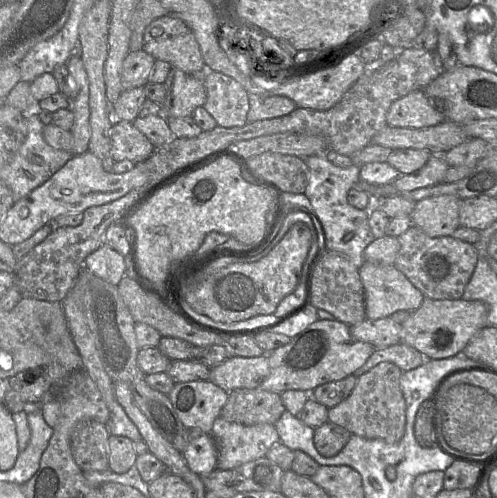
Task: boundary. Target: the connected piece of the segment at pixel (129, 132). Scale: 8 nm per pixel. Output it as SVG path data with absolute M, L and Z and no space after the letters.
M115 120L110 129L111 155L114 161L131 160L135 163L149 158L156 147L132 122Z

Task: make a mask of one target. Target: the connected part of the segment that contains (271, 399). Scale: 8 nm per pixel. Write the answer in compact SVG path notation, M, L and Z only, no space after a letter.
M260 387L237 389L229 392L228 400L221 410L221 417L246 426L275 425L285 410L281 394Z

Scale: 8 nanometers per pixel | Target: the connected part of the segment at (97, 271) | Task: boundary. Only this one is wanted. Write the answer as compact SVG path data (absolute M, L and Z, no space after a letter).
M103 244L88 255L84 261L84 268L97 277L118 286L125 275L125 257L107 244Z

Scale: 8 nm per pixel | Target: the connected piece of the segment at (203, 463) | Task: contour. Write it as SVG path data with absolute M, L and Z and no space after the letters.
M210 434L190 440L182 455L189 468L197 475L206 475L216 469L217 449Z

